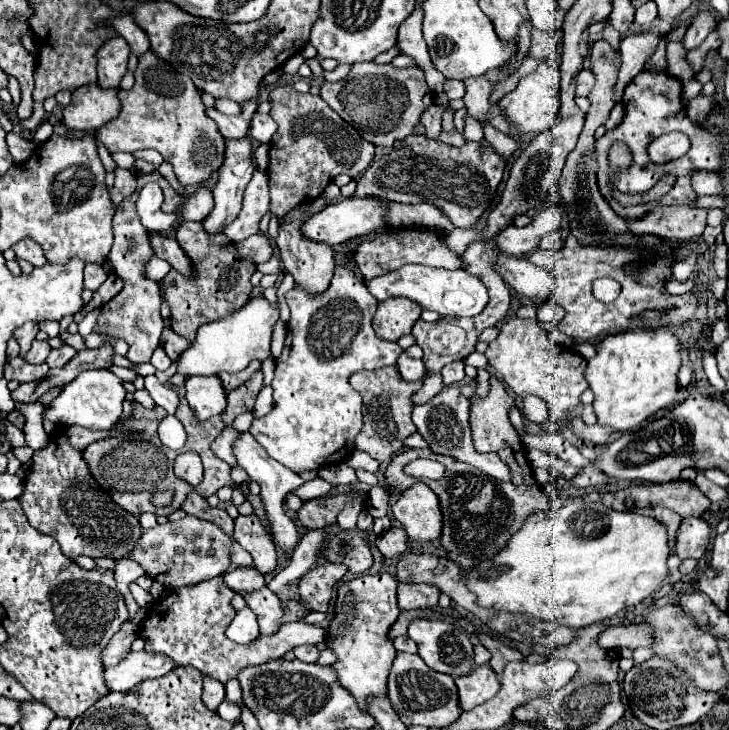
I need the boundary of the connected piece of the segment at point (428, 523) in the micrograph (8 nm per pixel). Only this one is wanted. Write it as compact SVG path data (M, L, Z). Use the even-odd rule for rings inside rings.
M425 483L401 491L391 511L411 539L435 541L441 537L439 497Z

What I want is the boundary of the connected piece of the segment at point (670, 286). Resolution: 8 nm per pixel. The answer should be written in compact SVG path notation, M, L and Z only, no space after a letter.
M695 273L691 275L691 279L689 279L687 283L679 283L679 281L669 281L669 283L667 283L667 287L665 287L665 291L667 291L667 293L671 293L671 295L683 295L685 291L691 291L693 283L695 283Z

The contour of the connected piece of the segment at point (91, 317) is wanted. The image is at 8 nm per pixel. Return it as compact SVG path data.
M93 309L93 311L89 311L89 313L77 323L77 333L79 333L79 335L87 335L87 333L93 331L93 325L97 323L99 311L101 311L101 309Z

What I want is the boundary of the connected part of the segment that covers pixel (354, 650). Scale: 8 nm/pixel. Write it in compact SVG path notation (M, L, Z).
M367 573L343 583L335 603L335 617L329 625L327 647L337 653L337 663L331 667L337 671L339 683L351 691L363 711L367 711L367 697L387 695L387 675L397 653L391 641L387 641L387 631L399 615L395 587L397 579L389 573Z

